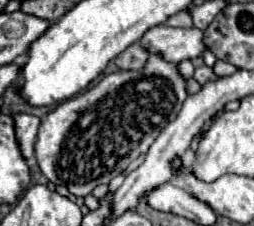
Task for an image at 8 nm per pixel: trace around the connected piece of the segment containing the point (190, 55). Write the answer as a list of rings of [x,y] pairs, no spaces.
[[[157,25],[145,33],[141,43],[147,47],[149,53],[159,53],[173,63],[203,57],[203,53],[209,49],[205,45],[203,31],[197,27],[179,29],[169,25]]]

